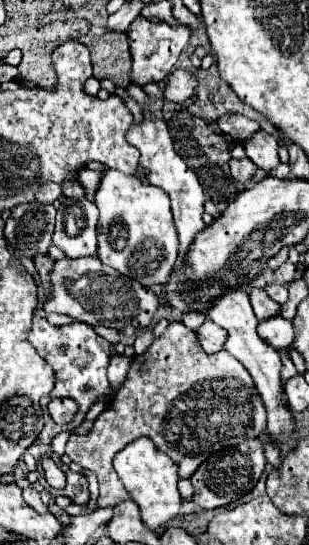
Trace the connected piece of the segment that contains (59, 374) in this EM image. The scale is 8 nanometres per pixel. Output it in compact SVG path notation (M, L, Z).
M35 315L33 317L33 327L29 331L29 343L37 349L37 353L53 367L55 371L55 387L51 391L53 397L49 399L55 399L55 397L71 397L75 399L75 403L79 405L79 411L75 413L73 421L67 423L67 425L57 425L49 413L45 415L45 427L41 431L41 439L43 437L55 437L57 433L61 431L69 431L77 425L83 423L85 419L85 413L89 409L89 405L101 397L101 395L109 395L111 393L111 385L107 381L107 365L109 365L109 347L111 343L101 339L95 329L87 323L79 323L79 321L73 321L69 325L61 325L61 327L53 327L47 323L47 319Z

